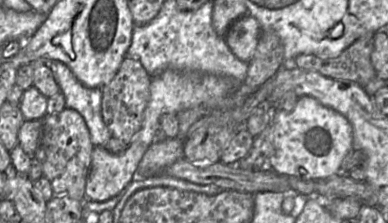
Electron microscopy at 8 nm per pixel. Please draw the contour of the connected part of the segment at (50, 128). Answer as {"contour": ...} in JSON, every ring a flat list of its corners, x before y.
{"contour":[[64,108,59,114,45,115,42,119,40,144,33,157,41,162,43,176,51,183,54,195,84,201,93,149,94,145,83,117,74,109]]}

